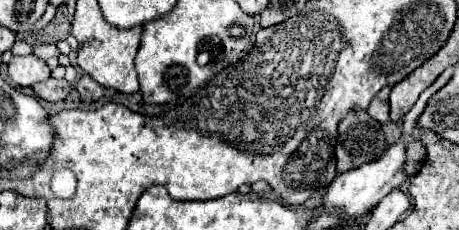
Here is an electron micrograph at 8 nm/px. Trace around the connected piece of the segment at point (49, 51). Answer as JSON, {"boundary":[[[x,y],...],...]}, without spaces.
{"boundary":[[[43,44],[35,46],[33,54],[38,58],[47,61],[49,58],[58,57],[61,53],[55,44]]]}

